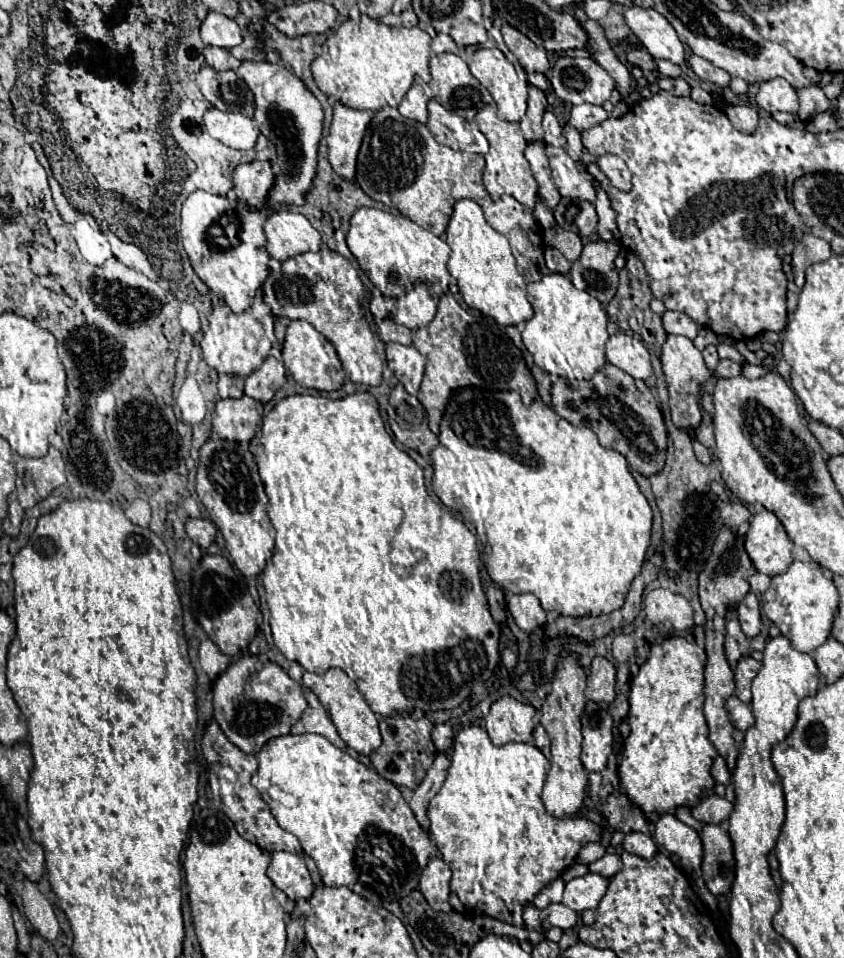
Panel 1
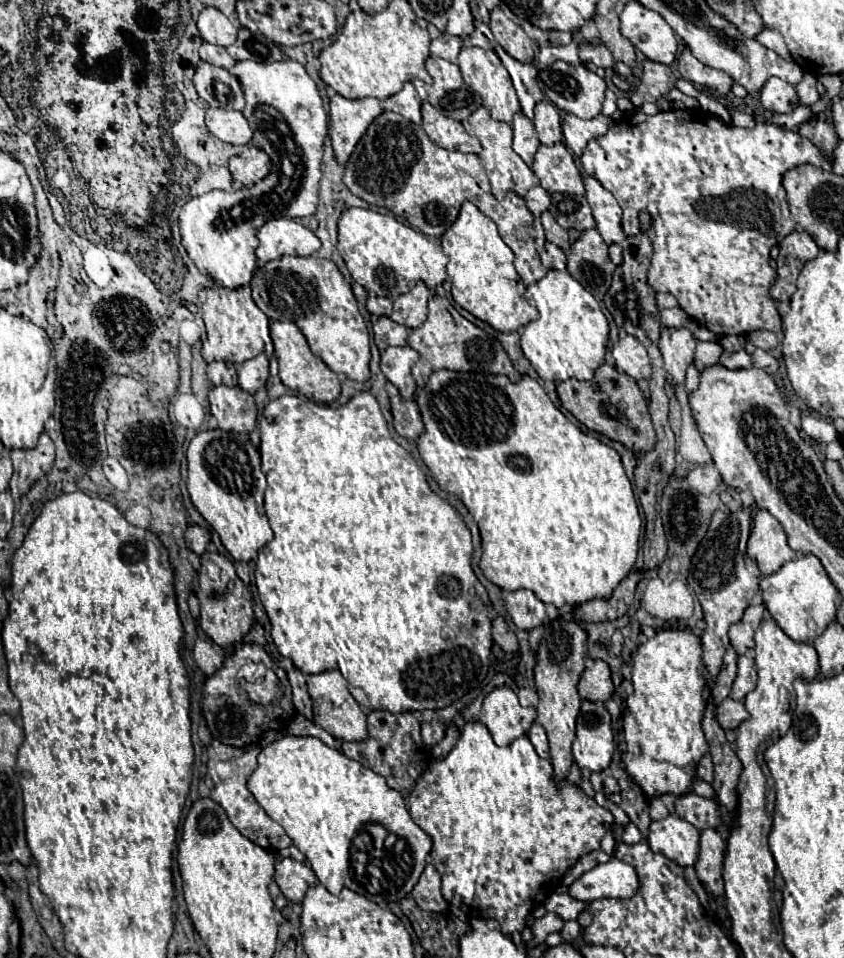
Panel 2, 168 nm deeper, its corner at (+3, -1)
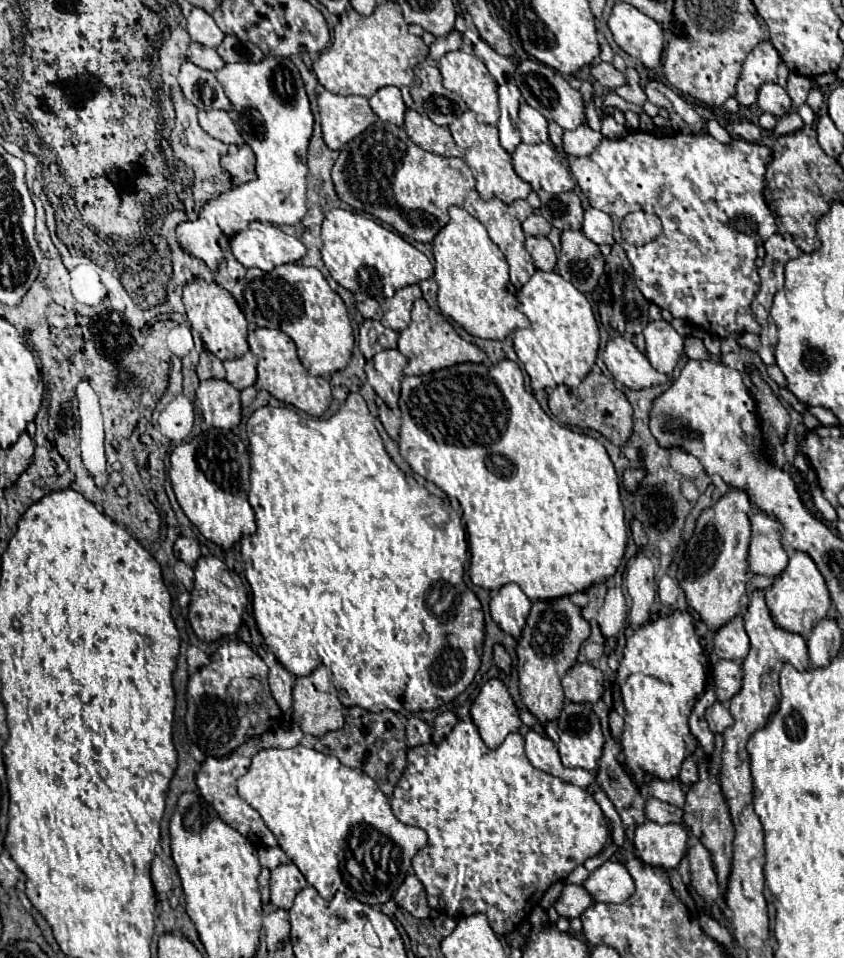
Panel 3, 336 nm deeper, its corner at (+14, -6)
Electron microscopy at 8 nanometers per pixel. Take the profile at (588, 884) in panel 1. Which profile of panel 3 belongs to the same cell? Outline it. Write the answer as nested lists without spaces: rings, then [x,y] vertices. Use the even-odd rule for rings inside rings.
[[[604,862],[600,868],[592,870],[590,876],[582,882],[586,892],[594,902],[622,904],[634,892],[634,880],[620,862]]]

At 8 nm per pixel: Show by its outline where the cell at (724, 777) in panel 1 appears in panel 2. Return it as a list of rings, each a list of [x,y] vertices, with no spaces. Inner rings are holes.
[[[709,755],[701,757],[701,761],[699,761],[699,765],[697,765],[697,775],[699,775],[703,781],[707,781],[707,783],[713,781],[713,763],[711,763],[711,757],[709,757]]]

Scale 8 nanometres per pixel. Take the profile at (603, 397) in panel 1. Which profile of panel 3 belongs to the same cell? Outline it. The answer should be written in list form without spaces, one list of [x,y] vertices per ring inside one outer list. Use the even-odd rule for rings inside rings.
[[[590,372],[576,388],[556,386],[550,392],[550,410],[560,422],[580,428],[592,428],[620,448],[624,448],[632,436],[632,406],[624,392],[616,388],[614,380],[604,376],[602,372]]]

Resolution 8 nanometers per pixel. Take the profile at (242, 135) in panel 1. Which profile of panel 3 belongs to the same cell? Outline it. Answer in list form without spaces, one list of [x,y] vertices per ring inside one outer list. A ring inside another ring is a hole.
[[[200,110],[198,112],[198,120],[200,120],[200,126],[216,140],[224,142],[224,144],[236,144],[236,146],[242,146],[244,140],[240,136],[240,132],[236,130],[234,122],[230,120],[228,112],[224,110]]]

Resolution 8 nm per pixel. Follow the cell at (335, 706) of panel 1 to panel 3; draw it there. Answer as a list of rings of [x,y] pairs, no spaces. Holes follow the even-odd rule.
[[[318,666],[312,674],[296,678],[296,686],[292,690],[294,698],[294,722],[300,726],[304,734],[324,736],[326,732],[340,730],[344,726],[344,706],[336,696],[336,688],[332,684],[332,674],[326,666]]]

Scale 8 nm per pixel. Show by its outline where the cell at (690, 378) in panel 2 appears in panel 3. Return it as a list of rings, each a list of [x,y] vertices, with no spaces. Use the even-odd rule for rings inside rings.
[[[624,336],[610,339],[604,350],[604,364],[620,384],[642,390],[656,384],[666,384],[668,376],[656,372],[648,358],[636,350],[636,346]]]

